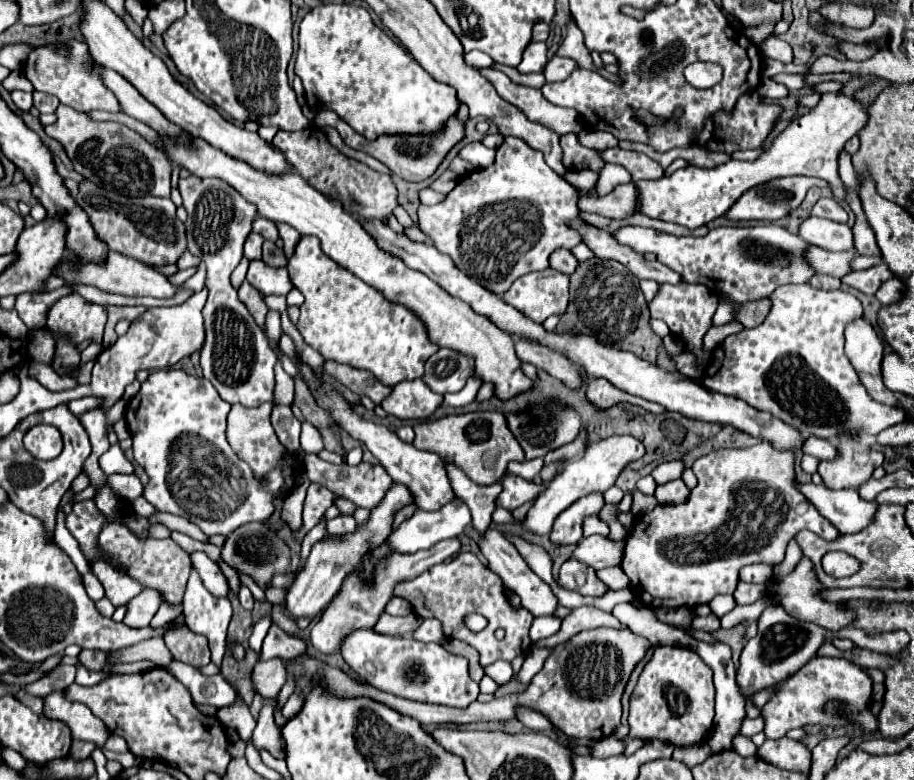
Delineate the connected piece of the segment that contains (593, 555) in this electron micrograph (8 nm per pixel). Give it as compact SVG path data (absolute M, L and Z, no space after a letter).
M591 535L577 545L573 557L599 571L605 567L621 565L623 551L625 551L625 541L611 541L609 537L603 535Z

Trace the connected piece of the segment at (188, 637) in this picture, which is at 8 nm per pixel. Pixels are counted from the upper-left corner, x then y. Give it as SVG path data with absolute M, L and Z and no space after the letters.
M185 625L171 627L165 635L165 645L177 661L183 661L195 668L211 662L211 653L206 637L193 633Z

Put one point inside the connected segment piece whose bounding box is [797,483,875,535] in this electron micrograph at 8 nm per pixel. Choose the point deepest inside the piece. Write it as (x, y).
(848, 513)

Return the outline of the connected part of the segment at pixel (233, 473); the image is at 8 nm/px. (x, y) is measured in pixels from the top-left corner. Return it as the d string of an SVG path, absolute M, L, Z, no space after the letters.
M163 369L151 373L149 379L141 385L139 395L129 401L129 407L125 411L125 419L133 435L135 461L143 465L149 475L149 483L143 489L143 497L159 511L189 519L209 537L229 535L245 523L269 519L275 513L273 497L277 497L281 493L281 487L285 485L283 469L275 467L265 479L257 479L251 467L233 453L225 439L229 411L231 405L221 401L221 397L215 393L215 387L207 379L191 377L181 369Z

